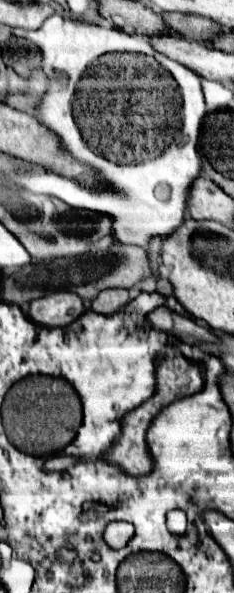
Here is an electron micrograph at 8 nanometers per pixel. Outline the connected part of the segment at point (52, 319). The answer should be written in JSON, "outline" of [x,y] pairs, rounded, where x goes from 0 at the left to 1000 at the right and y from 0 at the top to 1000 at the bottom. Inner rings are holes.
{"outline":[[[252,491],[132,508],[115,535],[184,551],[286,551],[346,528],[355,528],[346,501],[321,494]]]}

